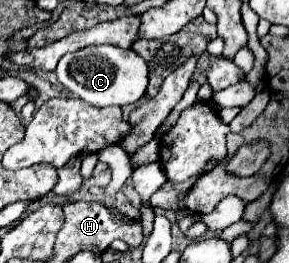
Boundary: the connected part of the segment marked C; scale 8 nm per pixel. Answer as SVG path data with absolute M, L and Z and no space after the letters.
M113 45L85 47L75 53L67 53L61 57L55 73L65 89L69 89L75 97L95 107L107 107L107 105L123 107L137 103L147 89L145 61L137 53L133 53L133 49L119 49Z

